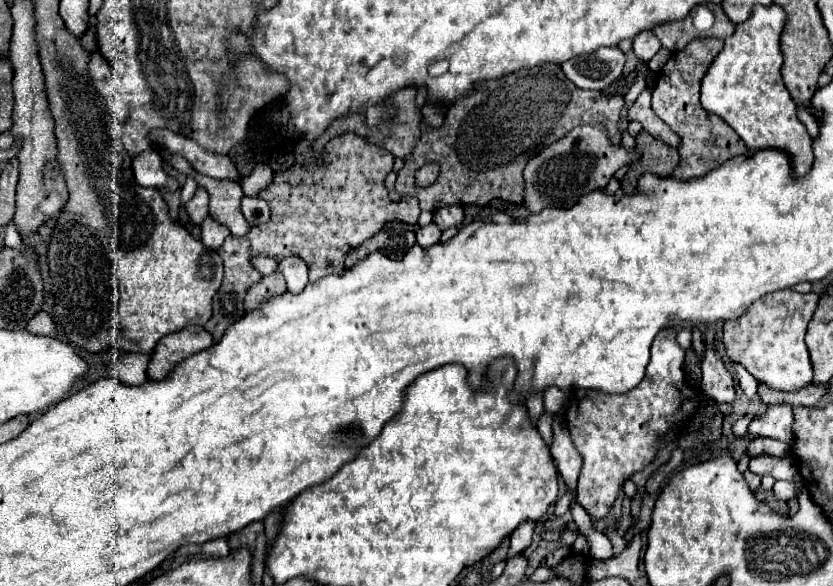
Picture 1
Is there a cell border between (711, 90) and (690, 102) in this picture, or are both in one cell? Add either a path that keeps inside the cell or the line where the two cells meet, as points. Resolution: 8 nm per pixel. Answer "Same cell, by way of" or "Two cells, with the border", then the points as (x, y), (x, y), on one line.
Two cells, with the border (725, 39), (724, 47), (712, 62), (702, 80), (700, 100), (702, 106), (708, 112), (719, 116), (736, 132), (750, 152)

